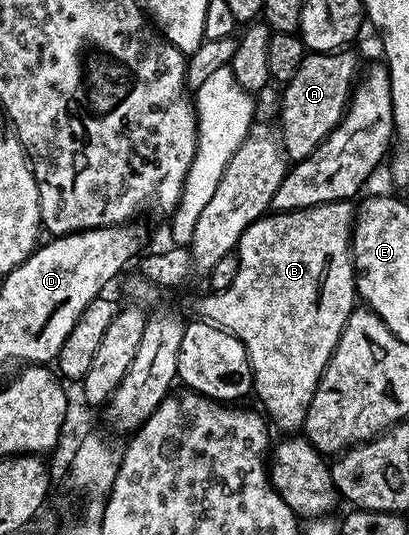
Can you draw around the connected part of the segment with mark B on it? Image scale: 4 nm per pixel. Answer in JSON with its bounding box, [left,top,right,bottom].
[197,201,355,435]

